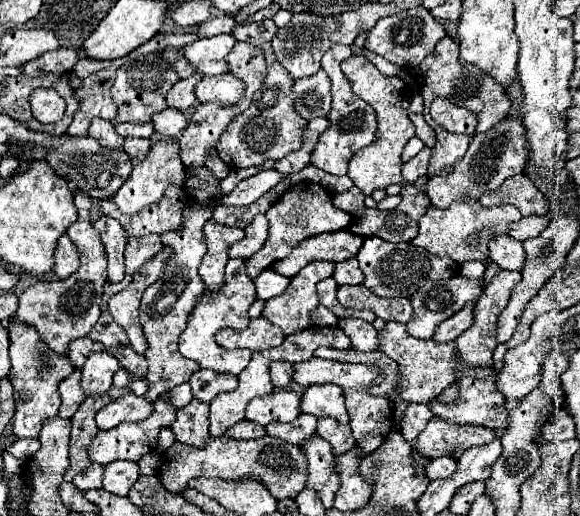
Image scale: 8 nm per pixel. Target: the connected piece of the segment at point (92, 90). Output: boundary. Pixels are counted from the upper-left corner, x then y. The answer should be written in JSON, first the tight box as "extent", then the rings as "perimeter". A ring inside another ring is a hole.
{"extent":[66,68,118,138],"perimeter":[[[108,68],[84,78],[84,86],[80,90],[74,90],[74,94],[80,100],[80,108],[76,110],[74,120],[68,126],[68,132],[66,132],[68,136],[74,136],[74,138],[86,136],[92,118],[112,120],[116,116],[118,108],[110,96],[110,88],[114,80],[116,80],[116,70]]]}

